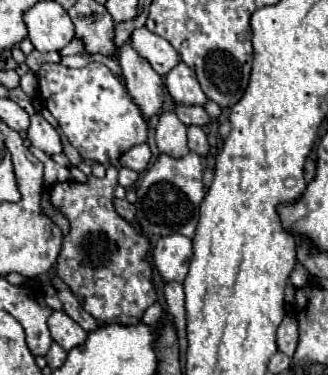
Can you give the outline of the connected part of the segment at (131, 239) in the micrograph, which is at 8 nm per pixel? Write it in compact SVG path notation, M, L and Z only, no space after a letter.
M110 166L104 178L90 176L86 182L66 180L52 186L50 202L70 222L70 232L64 236L56 260L56 272L74 290L82 308L98 322L134 324L156 302L152 264L148 262L150 240L116 212L116 184L118 172Z

